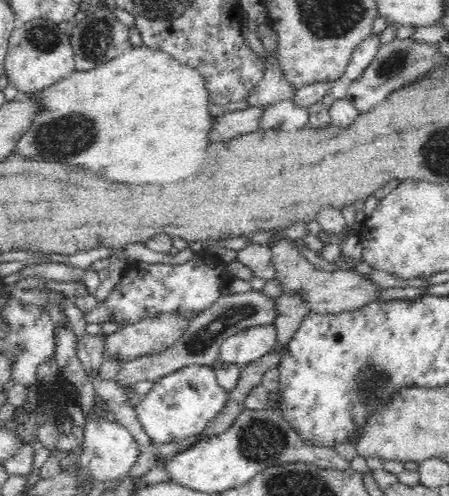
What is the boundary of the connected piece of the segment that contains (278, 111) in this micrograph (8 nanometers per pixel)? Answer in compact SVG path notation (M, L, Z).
M287 99L266 108L267 112L260 122L263 124L262 131L277 128L280 122L293 124L298 130L310 124L310 107L297 104L295 100Z

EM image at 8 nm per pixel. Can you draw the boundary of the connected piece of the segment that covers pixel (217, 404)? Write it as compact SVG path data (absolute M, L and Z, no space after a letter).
M186 366L154 381L151 390L136 404L136 414L148 436L158 444L174 444L188 436L199 436L206 425L219 415L229 393L218 383L214 367Z

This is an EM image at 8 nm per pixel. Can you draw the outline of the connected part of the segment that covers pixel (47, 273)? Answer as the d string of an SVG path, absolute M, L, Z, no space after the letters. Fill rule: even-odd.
M60 261L48 262L48 264L34 264L34 266L25 264L19 271L10 273L1 279L2 283L7 284L16 284L22 278L27 278L28 276L54 279L62 282L78 282L83 275L83 271L84 269L82 268L73 267Z

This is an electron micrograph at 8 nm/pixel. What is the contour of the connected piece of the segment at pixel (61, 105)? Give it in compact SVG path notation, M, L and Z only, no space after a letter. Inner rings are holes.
M134 47L94 70L75 71L44 91L30 95L43 99L45 112L22 138L16 153L34 160L86 166L110 180L128 184L174 184L188 180L204 164L210 132L215 128L214 116L210 114L213 101L204 78L198 70L178 62L162 49Z

